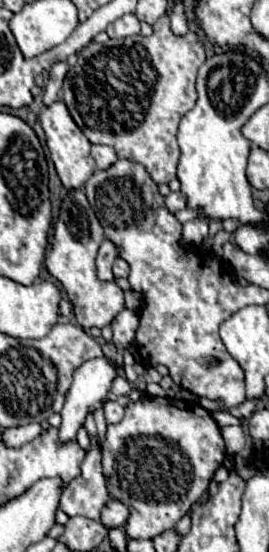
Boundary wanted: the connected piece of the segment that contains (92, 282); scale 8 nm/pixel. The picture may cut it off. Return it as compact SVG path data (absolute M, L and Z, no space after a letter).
M69 191L67 199L61 203L61 213L59 221L55 225L53 233L53 245L51 251L45 259L45 265L49 273L61 281L61 285L67 291L69 301L73 303L73 313L77 323L89 331L91 327L105 327L109 325L117 313L125 309L123 303L123 289L113 281L99 281L95 273L95 257L99 251L99 245L103 243L105 233L103 227L99 225L99 219L95 217L85 193L79 191Z

